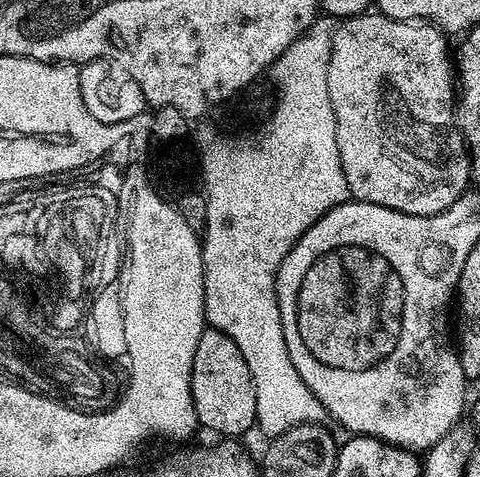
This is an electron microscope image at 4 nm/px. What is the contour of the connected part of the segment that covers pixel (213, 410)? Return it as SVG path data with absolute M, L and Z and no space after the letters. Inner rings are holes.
M207 328L200 336L200 344L196 344L196 356L192 360L192 404L196 408L198 426L201 429L211 430L218 436L239 436L255 429L257 423L256 391L253 388L252 376L249 375L248 364L244 355L236 346L236 341L224 331Z

